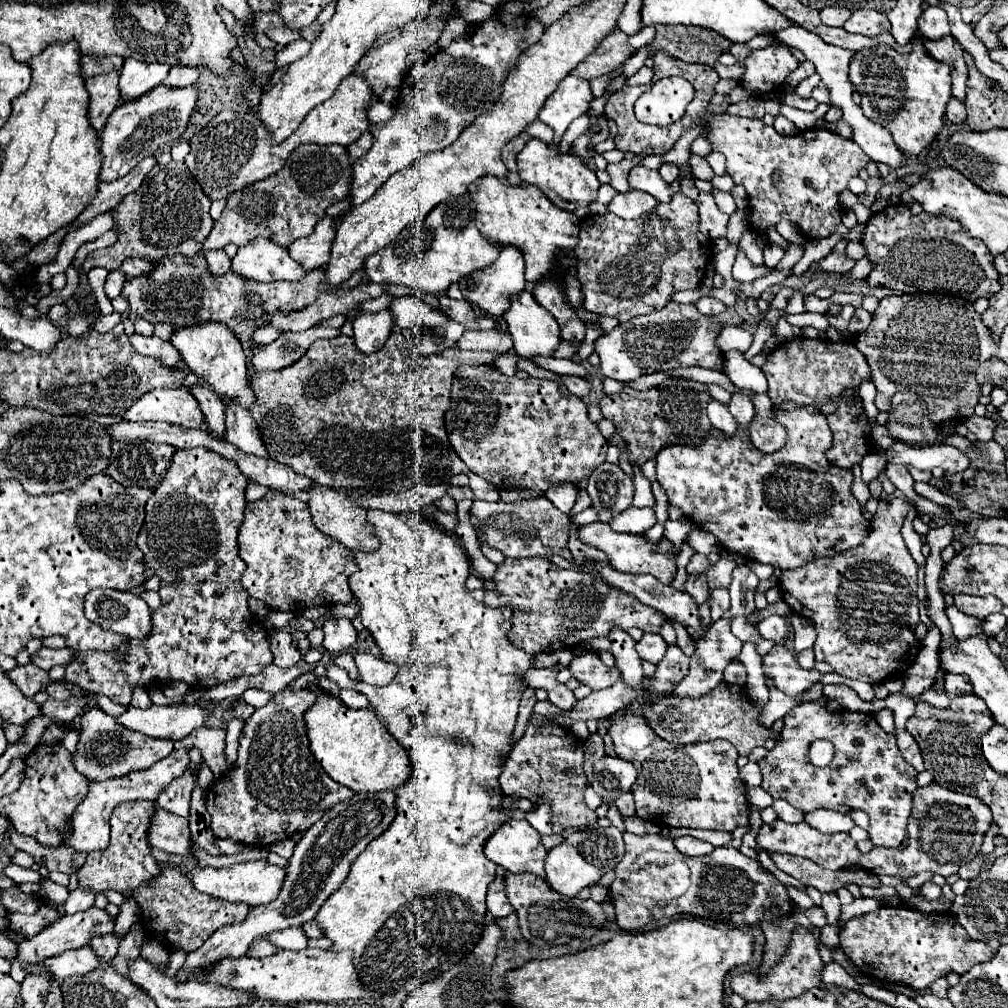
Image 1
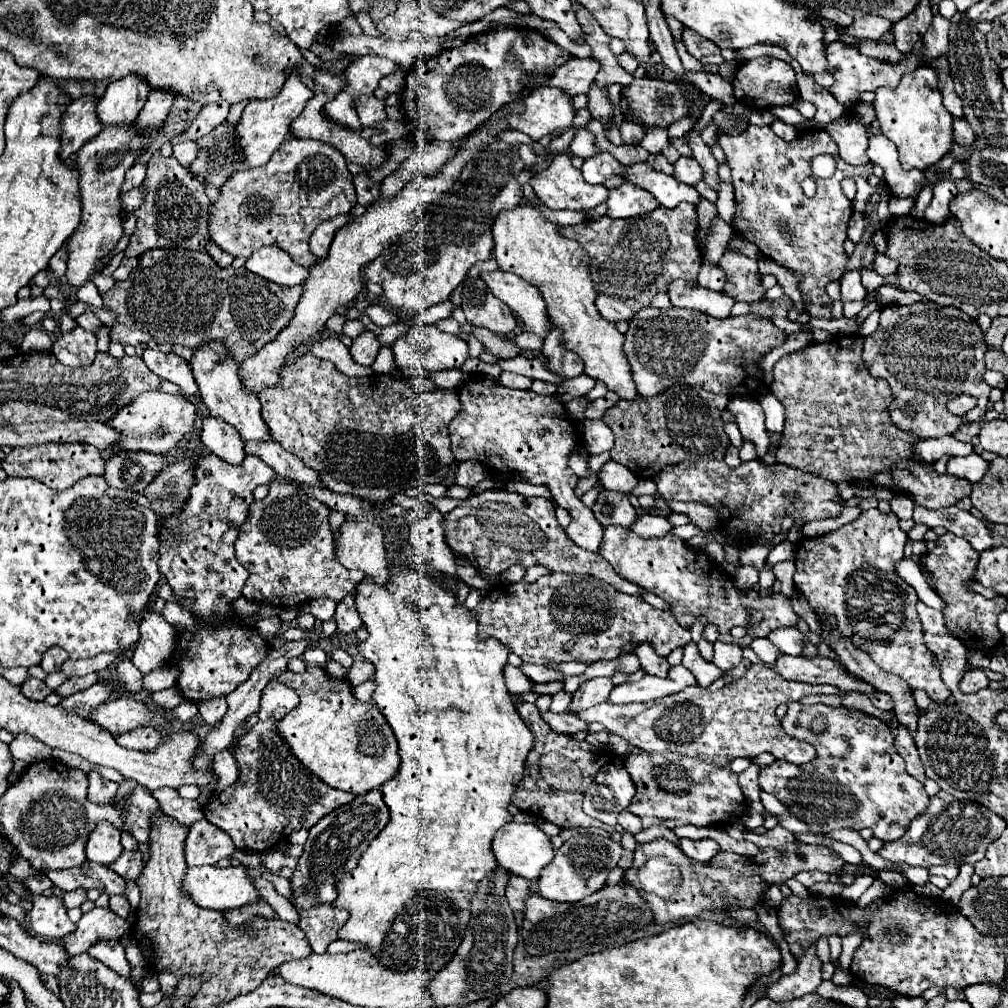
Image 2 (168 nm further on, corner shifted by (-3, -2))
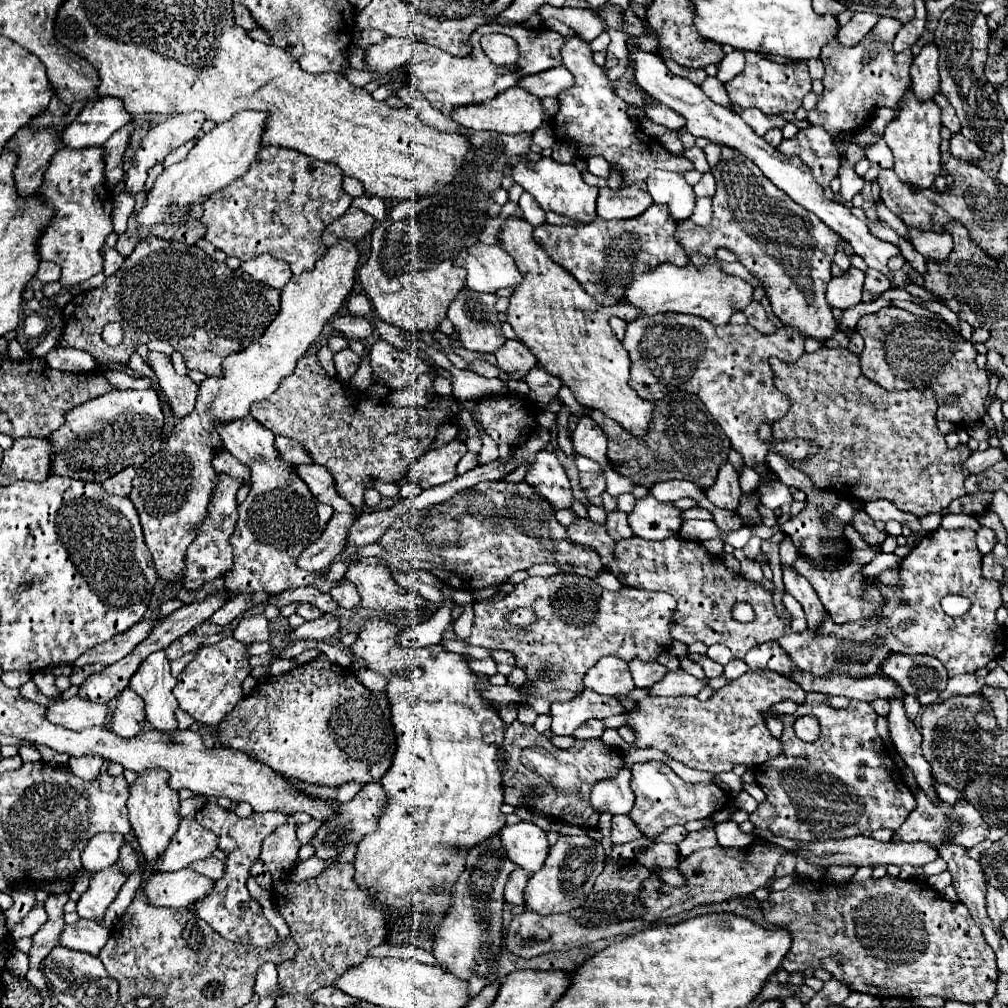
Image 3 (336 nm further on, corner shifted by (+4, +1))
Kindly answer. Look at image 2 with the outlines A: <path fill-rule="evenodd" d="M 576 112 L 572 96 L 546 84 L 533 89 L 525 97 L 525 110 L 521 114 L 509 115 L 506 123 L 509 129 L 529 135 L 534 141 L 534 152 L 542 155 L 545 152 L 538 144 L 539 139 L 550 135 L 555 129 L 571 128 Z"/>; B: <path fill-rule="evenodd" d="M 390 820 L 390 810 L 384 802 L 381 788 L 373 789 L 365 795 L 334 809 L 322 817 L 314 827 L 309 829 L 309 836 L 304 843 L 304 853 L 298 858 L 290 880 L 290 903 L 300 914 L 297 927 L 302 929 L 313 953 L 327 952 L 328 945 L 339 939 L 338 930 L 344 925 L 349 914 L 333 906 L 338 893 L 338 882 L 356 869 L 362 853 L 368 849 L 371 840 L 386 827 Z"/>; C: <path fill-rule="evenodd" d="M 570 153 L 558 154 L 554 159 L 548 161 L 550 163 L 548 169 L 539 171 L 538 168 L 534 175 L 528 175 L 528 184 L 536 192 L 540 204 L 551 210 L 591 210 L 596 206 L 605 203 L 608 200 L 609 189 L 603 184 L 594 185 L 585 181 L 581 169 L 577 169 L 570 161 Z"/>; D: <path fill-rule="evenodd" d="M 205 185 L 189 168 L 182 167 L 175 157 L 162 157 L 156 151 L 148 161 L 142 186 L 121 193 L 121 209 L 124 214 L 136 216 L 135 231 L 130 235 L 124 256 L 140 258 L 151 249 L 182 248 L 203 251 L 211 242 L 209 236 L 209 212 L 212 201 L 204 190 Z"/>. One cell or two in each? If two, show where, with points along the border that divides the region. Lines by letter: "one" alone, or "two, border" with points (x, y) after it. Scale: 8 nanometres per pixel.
A: one
B: two, border (332, 905), (321, 903), (311, 908), (297, 911)
C: one
D: two, border (142, 186), (141, 204), (132, 212)

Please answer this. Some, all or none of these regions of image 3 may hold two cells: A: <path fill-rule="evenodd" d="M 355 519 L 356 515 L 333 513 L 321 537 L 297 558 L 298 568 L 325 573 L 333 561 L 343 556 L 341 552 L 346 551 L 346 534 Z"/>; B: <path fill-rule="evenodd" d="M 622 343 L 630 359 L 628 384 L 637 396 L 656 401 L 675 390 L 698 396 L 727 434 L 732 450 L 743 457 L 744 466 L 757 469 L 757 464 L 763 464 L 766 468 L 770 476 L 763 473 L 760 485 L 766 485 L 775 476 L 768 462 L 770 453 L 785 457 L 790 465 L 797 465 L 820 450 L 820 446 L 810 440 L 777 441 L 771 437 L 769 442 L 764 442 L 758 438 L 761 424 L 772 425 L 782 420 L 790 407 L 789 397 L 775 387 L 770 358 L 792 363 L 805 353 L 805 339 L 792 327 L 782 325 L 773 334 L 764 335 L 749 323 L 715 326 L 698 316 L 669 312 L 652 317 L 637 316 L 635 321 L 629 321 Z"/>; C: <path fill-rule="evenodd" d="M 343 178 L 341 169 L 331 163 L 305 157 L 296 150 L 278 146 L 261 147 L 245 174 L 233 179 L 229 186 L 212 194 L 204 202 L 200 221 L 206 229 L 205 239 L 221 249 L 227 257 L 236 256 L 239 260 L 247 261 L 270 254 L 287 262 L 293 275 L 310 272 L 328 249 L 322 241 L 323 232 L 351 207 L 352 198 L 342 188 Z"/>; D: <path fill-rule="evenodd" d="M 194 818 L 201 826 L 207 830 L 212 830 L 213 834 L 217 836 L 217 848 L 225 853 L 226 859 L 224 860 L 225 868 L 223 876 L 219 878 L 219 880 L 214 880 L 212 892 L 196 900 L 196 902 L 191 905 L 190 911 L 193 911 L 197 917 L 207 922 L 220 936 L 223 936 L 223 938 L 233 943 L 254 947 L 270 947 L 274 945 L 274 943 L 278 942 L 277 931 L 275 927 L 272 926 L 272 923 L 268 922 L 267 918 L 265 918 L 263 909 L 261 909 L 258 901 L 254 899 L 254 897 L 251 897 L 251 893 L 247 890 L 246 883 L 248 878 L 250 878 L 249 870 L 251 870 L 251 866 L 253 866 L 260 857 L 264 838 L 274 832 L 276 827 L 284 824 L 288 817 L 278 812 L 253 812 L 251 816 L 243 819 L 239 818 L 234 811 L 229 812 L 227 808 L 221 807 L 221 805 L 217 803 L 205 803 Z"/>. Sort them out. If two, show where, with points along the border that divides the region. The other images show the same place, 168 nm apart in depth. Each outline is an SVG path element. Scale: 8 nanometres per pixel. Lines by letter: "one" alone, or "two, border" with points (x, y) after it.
A: one
B: one
C: one
D: one

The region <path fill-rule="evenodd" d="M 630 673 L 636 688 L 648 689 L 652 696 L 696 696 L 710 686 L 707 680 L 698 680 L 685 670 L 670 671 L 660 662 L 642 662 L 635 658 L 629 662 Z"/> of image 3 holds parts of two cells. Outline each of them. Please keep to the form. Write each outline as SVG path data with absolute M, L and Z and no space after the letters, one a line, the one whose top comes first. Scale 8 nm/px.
M637 658L629 662L629 668L636 688L641 689L648 689L657 682L661 682L667 672L670 672L658 661L642 662Z
M677 669L667 672L661 682L657 682L648 691L652 696L679 697L696 696L705 688L710 686L707 680L698 680L695 676L688 674L685 670Z

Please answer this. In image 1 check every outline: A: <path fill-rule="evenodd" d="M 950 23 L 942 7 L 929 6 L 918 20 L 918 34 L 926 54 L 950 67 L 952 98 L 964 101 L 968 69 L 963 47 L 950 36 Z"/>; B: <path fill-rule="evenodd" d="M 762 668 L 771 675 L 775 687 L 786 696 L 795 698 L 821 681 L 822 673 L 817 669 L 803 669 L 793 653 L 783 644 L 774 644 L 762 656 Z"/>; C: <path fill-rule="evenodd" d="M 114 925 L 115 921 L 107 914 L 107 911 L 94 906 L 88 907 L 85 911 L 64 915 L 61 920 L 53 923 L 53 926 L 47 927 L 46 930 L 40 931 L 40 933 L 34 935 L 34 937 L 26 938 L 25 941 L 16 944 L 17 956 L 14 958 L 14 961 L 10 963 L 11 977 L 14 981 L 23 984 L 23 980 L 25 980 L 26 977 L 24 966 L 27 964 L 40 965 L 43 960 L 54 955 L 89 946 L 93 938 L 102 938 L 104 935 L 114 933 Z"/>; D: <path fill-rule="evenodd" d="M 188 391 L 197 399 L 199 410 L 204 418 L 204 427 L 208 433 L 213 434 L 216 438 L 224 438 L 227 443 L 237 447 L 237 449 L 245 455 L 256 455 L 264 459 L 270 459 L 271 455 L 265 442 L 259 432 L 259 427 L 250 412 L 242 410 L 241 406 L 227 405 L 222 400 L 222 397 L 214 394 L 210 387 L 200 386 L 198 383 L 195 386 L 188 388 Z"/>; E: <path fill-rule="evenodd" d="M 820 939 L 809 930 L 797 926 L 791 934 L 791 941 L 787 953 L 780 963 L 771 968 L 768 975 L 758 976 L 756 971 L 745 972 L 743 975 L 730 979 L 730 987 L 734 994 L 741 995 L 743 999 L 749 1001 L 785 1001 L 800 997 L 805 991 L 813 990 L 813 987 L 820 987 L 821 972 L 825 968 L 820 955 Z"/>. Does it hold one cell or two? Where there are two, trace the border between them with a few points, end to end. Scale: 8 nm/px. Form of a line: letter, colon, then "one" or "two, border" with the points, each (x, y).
A: two, border (949, 35), (947, 34), (936, 39), (920, 36)
B: one
C: one
D: two, border (227, 405), (224, 408), (224, 437)
E: one

